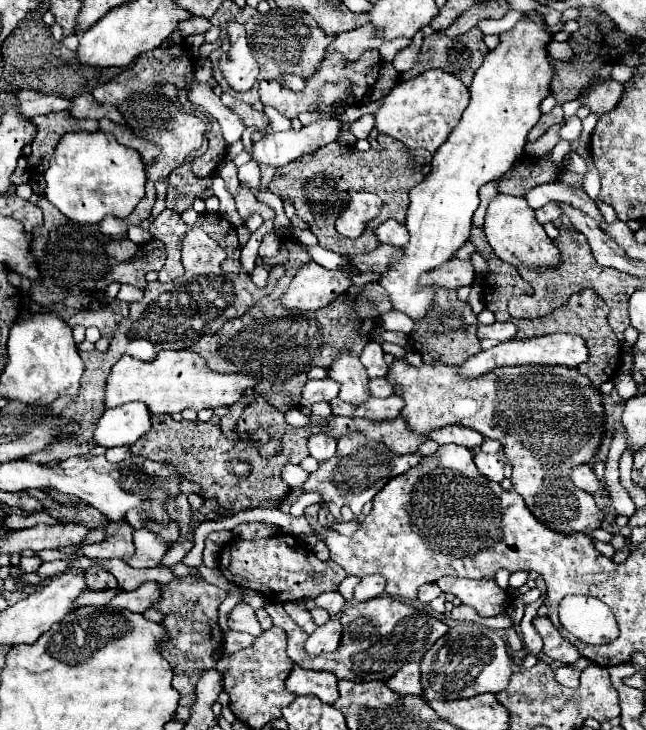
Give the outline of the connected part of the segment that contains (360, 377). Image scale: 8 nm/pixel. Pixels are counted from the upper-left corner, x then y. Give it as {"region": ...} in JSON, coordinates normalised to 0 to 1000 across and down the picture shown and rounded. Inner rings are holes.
{"region":[[[529,484],[511,503],[508,516],[526,525],[526,538],[523,538],[526,549],[542,549],[542,555],[560,555],[563,549],[570,549],[573,519],[554,489],[545,489],[542,484]]]}

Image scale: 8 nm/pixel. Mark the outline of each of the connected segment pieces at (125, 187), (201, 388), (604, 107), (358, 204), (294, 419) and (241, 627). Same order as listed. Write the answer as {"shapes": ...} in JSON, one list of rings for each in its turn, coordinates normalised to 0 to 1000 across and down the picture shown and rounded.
{"shapes":[[[[102,182],[87,201],[71,242],[71,273],[118,305],[152,305],[164,295],[198,297],[223,270],[226,226],[214,207],[186,199],[170,182]]],[[[251,481],[238,495],[214,495],[189,489],[170,508],[164,525],[164,558],[183,558],[201,549],[220,549],[241,566],[272,566],[285,560],[334,560],[344,555],[362,555],[396,522],[378,511],[337,511],[319,500],[319,492],[300,481]]],[[[941,108],[926,119],[920,119],[907,133],[898,133],[898,141],[910,144],[920,155],[932,158],[954,149],[963,130],[966,130],[966,116],[950,108]]],[[[551,264],[542,270],[539,281],[529,288],[520,301],[522,316],[531,323],[548,327],[557,325],[567,308],[588,292],[591,275],[576,264]]],[[[461,558],[458,560],[449,560],[446,566],[443,566],[443,574],[446,574],[446,579],[449,582],[455,582],[455,585],[467,585],[467,582],[480,582],[480,571],[477,568],[471,568]]],[[[368,826],[353,840],[353,859],[359,864],[378,864],[378,867],[387,867],[393,873],[399,873],[406,867],[402,853],[396,848],[396,840],[393,840],[393,834],[384,826]]]]}

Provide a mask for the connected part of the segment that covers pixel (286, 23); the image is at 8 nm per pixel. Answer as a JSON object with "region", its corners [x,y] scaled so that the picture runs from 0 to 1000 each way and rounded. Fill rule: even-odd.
{"region":[[[347,1],[341,15],[328,21],[328,34],[341,37],[341,53],[350,51],[350,32],[353,29],[368,29],[381,37],[381,51],[384,62],[390,67],[393,81],[402,86],[402,103],[399,111],[406,108],[433,108],[440,100],[455,100],[464,103],[467,108],[477,108],[486,103],[489,92],[498,86],[505,75],[505,64],[520,53],[520,48],[505,48],[492,32],[483,26],[483,21],[461,15],[461,12],[421,12],[421,21],[399,18],[390,10],[368,10],[362,1]]]}

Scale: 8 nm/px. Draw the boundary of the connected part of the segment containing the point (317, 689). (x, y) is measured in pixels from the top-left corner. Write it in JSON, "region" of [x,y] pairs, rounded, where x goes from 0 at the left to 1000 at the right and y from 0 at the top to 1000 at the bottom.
{"region":[[[455,911],[455,919],[443,930],[446,947],[458,952],[489,952],[495,960],[514,966],[523,955],[523,930],[514,922],[474,919],[464,911]]]}

